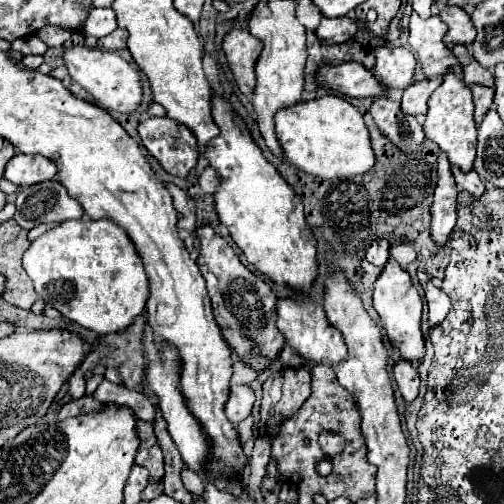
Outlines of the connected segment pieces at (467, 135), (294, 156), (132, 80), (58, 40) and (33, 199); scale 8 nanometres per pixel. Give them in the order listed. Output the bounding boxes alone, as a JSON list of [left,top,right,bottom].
[[424,70,484,196],[274,94,374,180],[60,46,142,114],[36,26,72,48],[14,180,82,230]]

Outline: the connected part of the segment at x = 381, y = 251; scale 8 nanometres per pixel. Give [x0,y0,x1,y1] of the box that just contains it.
[366,240,388,266]

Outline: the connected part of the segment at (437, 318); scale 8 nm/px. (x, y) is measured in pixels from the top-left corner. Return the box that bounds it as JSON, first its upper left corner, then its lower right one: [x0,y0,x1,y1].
[422,280,450,328]

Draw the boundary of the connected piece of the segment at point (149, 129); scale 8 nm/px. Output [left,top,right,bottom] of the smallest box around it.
[138,118,198,178]

